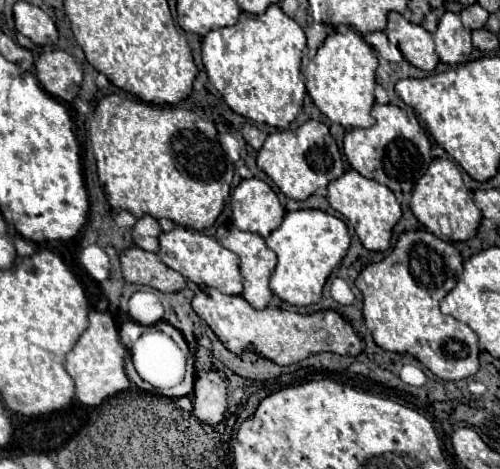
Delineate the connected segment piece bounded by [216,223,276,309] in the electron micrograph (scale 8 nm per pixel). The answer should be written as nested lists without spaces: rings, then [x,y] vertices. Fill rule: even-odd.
[[[226,223],[222,227],[218,227],[216,231],[216,239],[220,241],[220,245],[224,245],[226,249],[234,251],[240,257],[240,273],[244,279],[244,291],[242,297],[254,307],[254,309],[264,309],[270,301],[272,301],[272,291],[268,287],[270,275],[276,267],[276,253],[272,249],[266,247],[264,239],[258,233],[248,233],[248,231],[240,231],[234,229],[232,223]]]

